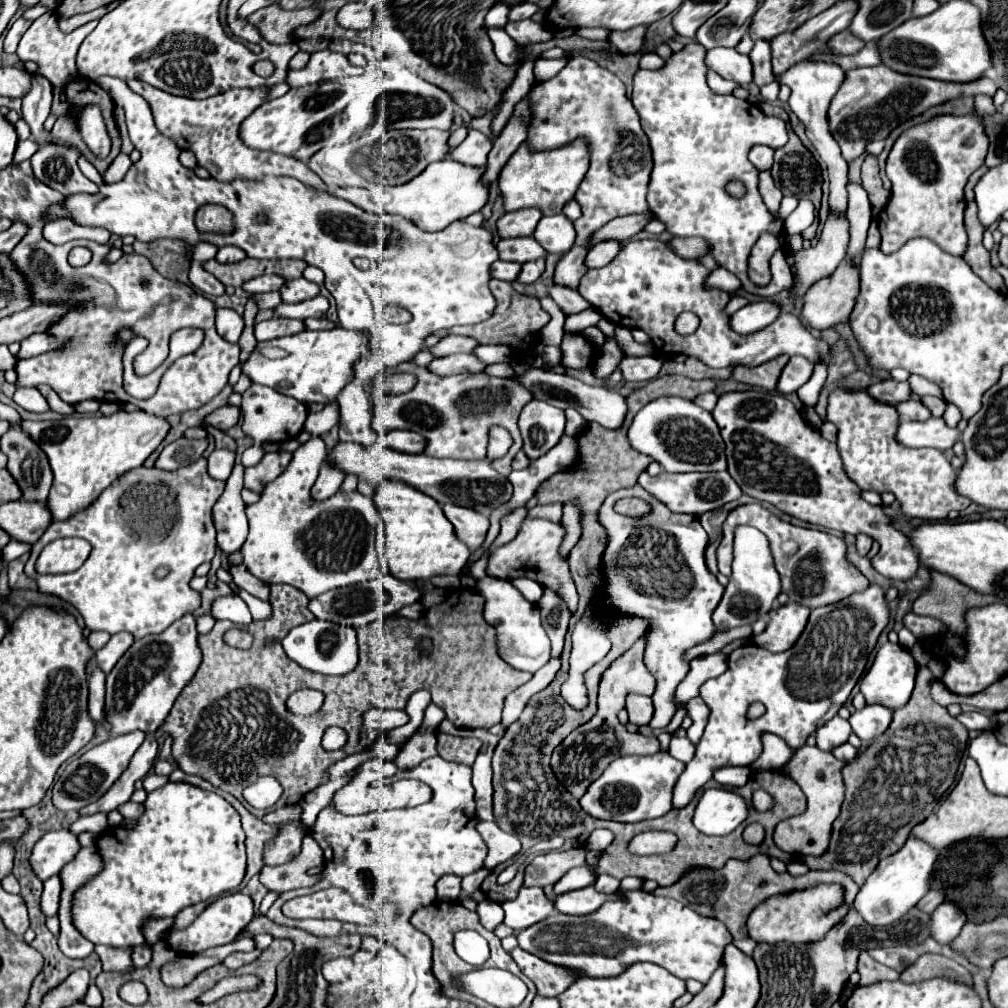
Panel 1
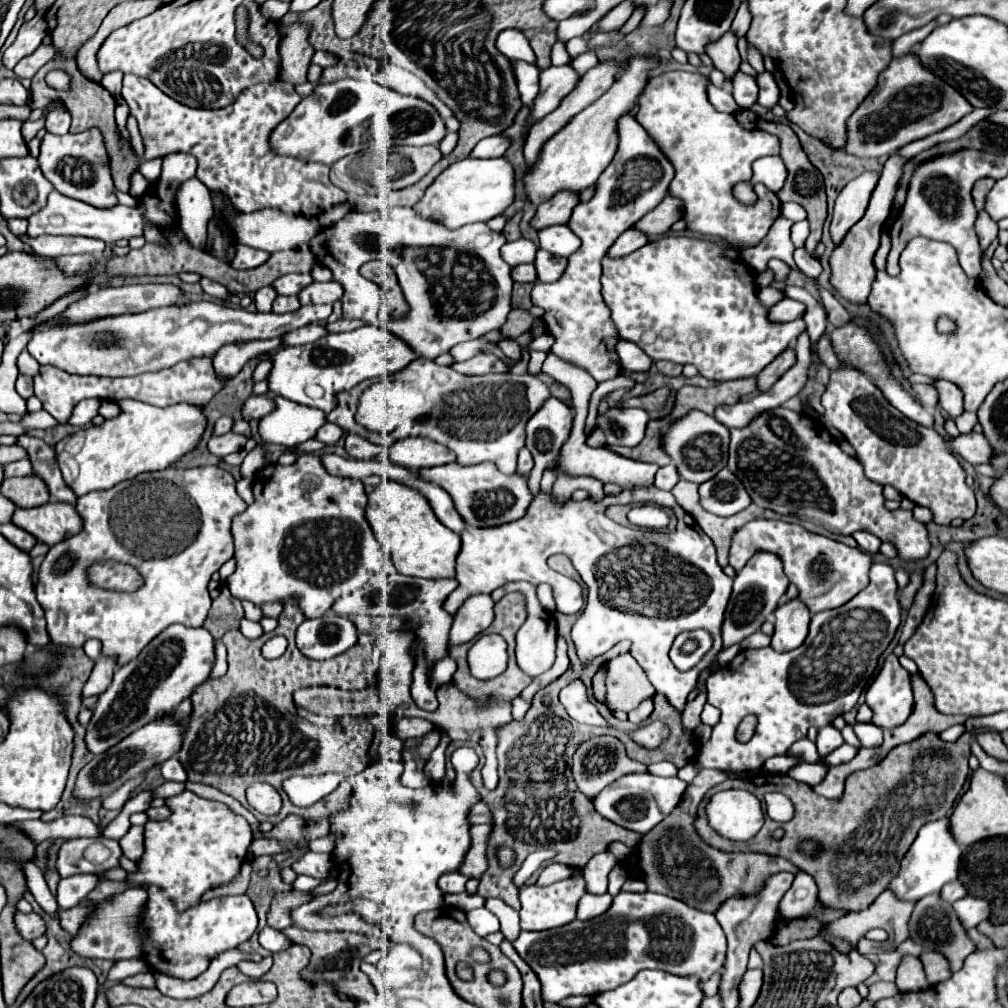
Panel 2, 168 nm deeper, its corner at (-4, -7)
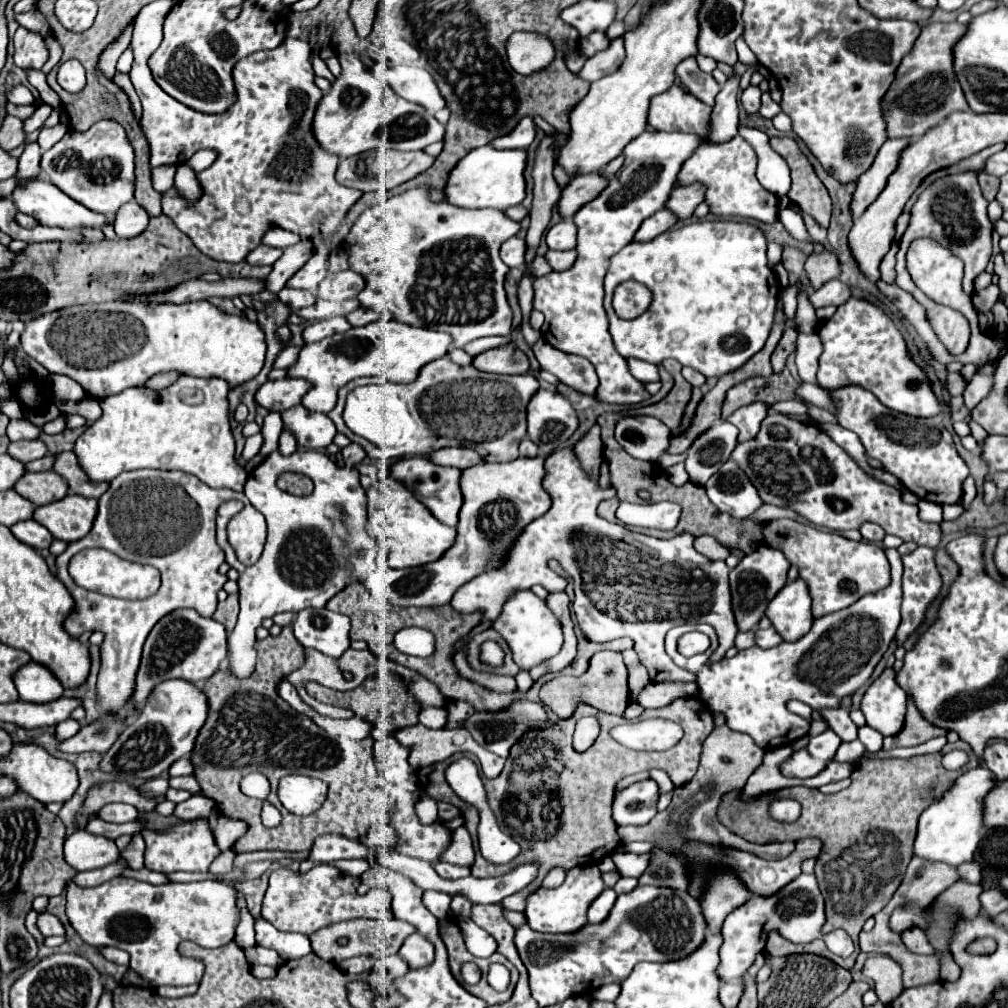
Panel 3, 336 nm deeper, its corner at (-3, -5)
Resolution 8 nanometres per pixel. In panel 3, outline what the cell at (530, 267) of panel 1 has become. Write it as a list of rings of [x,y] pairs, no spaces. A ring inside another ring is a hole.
[[[547,251],[545,253],[547,263],[553,267],[553,271],[567,271],[575,261],[575,251]]]

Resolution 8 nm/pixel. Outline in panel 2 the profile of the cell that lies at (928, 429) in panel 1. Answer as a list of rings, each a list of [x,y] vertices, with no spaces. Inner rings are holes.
[[[972,431],[968,435],[954,437],[952,441],[948,441],[948,447],[960,457],[964,457],[966,461],[970,461],[972,465],[990,463],[992,459],[992,447],[990,443],[986,443],[986,437],[982,433]]]

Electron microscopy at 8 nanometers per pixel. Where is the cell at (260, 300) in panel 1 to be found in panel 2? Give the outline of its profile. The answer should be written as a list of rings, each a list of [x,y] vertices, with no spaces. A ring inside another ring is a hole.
[[[280,295],[280,297],[276,297],[274,299],[274,313],[288,313],[288,311],[298,311],[298,307],[300,307],[300,301],[298,301],[298,297],[284,297],[284,295]]]

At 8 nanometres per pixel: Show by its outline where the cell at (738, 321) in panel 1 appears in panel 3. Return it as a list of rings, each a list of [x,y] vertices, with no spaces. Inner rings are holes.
[[[833,279],[833,281],[825,283],[821,289],[817,289],[809,297],[809,301],[815,309],[819,309],[819,307],[825,307],[825,305],[835,305],[837,307],[837,305],[845,303],[849,297],[851,297],[849,287],[845,287],[839,279]]]

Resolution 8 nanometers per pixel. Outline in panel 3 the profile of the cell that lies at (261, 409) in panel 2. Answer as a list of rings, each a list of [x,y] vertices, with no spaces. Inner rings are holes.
[[[279,379],[279,381],[269,381],[259,387],[255,393],[255,403],[265,407],[267,411],[285,411],[297,403],[301,403],[301,397],[309,389],[307,381],[301,379]]]

